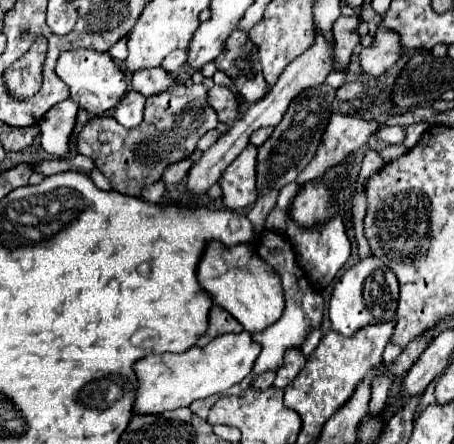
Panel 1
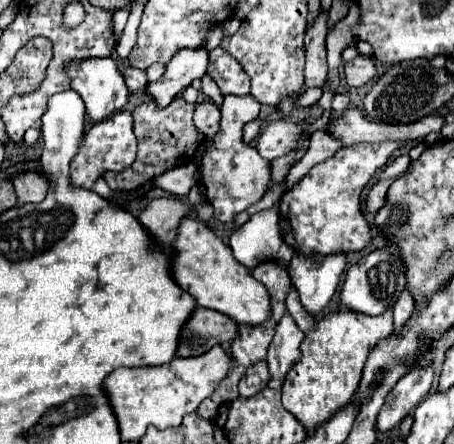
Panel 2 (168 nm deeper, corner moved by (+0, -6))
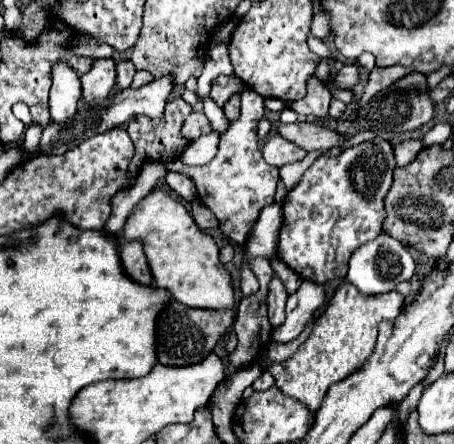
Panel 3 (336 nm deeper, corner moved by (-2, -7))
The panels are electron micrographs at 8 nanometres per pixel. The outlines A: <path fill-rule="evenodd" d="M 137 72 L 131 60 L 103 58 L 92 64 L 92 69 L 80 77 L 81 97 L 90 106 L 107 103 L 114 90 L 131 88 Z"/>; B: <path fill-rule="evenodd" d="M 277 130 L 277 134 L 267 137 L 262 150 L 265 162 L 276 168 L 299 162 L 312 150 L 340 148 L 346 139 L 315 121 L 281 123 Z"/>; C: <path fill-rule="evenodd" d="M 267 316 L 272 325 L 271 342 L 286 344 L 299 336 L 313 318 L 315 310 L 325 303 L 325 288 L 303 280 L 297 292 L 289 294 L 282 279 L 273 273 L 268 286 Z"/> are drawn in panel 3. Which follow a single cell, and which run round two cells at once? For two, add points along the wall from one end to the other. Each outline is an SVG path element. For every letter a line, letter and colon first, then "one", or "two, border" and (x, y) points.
A: two, border (116, 60), (114, 83), (116, 89)
B: two, border (277, 134), (295, 143), (307, 152)
C: two, border (289, 294), (284, 305), (283, 321), (278, 326), (273, 327)

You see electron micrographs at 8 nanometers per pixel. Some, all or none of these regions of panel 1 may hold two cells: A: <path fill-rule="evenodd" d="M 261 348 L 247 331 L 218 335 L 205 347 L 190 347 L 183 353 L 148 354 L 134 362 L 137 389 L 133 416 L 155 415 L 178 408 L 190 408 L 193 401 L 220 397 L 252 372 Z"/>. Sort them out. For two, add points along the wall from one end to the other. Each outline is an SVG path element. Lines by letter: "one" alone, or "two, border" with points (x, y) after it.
A: one

